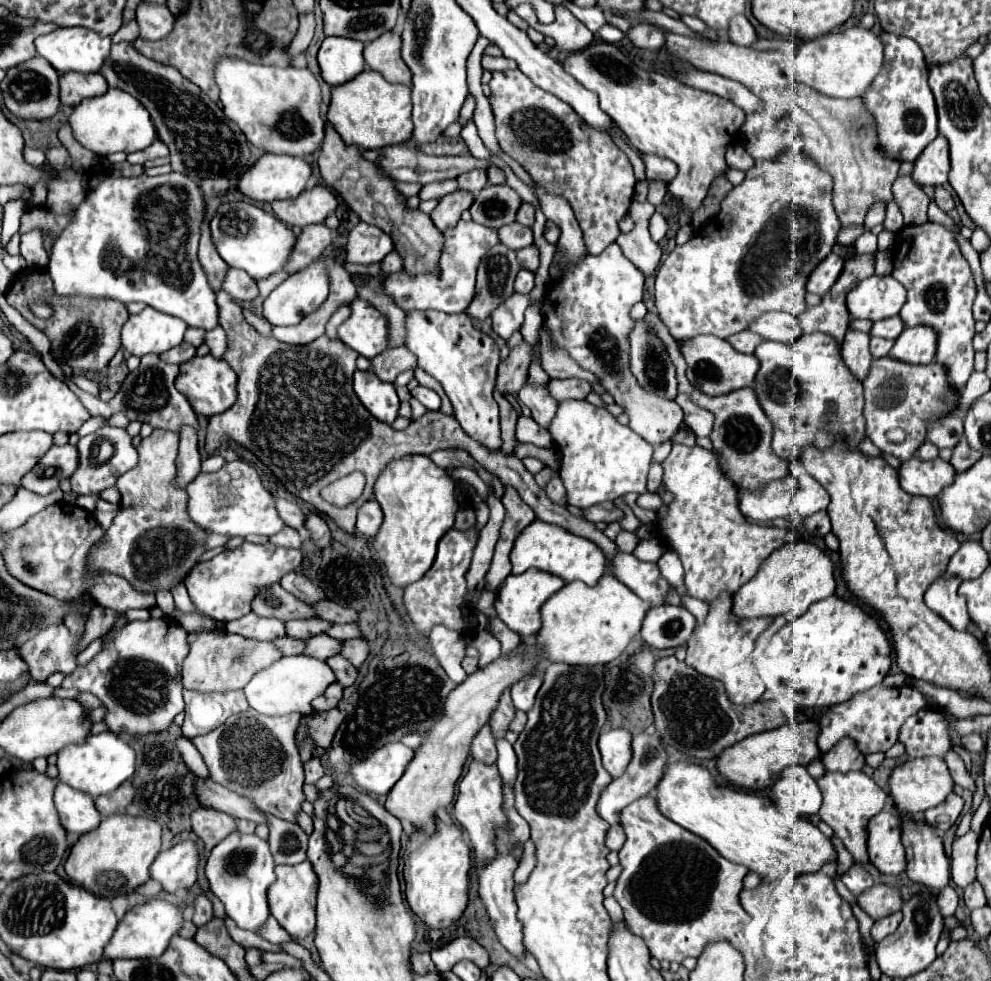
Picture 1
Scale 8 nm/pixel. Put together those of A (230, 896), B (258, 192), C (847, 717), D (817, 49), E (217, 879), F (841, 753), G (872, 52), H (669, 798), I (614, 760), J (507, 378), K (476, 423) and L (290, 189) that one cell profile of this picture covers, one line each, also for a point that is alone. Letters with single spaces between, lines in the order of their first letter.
A E
B L
C
D G
F
H
I
J
K

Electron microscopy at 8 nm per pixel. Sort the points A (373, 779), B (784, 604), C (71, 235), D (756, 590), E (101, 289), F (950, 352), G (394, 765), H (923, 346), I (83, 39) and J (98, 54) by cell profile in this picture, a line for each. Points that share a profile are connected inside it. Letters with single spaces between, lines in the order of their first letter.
A G
B D
C E
F
H
I J

